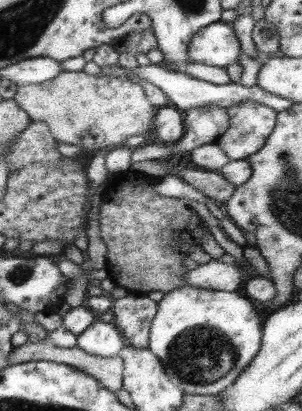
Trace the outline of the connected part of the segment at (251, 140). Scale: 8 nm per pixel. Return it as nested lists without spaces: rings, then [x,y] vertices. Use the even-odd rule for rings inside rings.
[[[240,102],[226,108],[230,125],[215,144],[228,160],[243,160],[259,150],[273,130],[276,112],[256,102]]]

